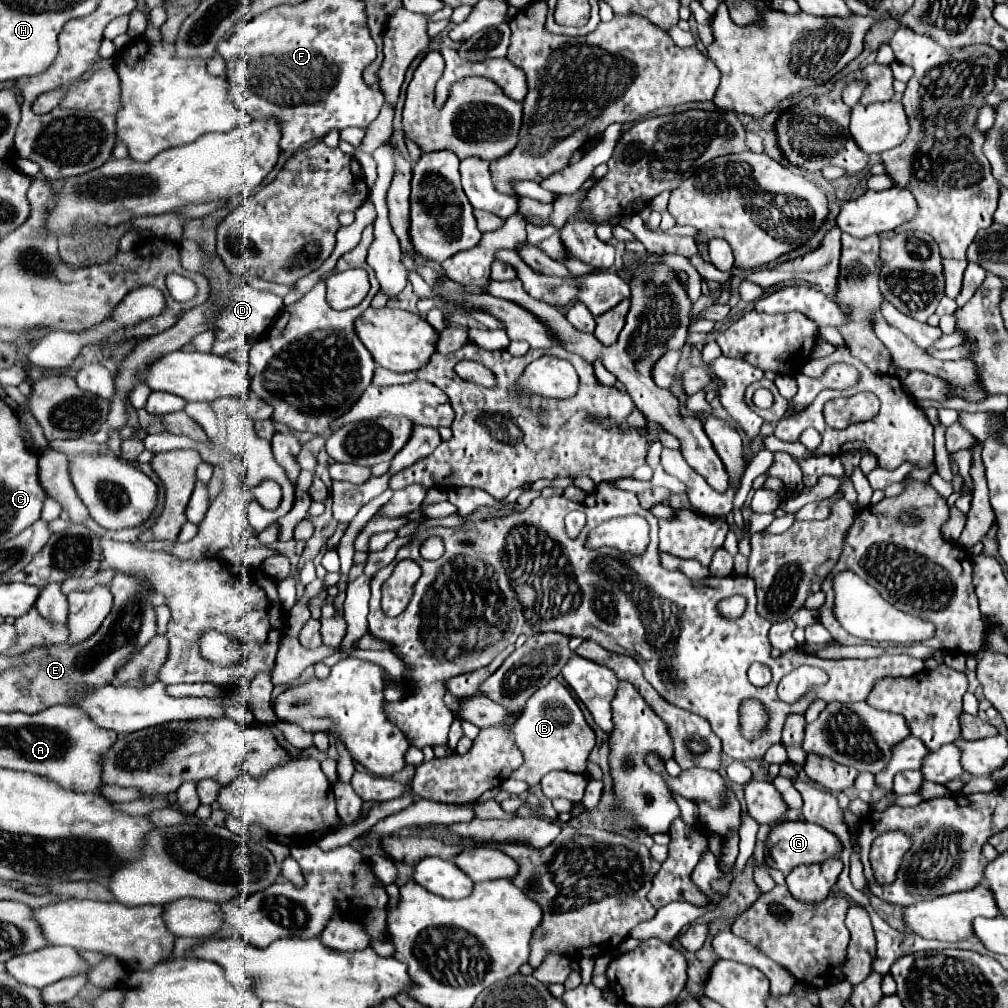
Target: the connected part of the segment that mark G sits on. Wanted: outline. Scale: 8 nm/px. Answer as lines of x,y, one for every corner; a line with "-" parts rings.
780,822
770,830
770,834
766,838
766,854
770,856
768,866
782,870
784,874
788,874
792,868
796,868
800,864
824,862
826,858
838,856
840,850
842,850
842,846
834,834
830,834
828,830
824,830
818,824
810,824
810,822

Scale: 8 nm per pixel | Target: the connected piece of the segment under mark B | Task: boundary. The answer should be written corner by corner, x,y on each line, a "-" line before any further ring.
554,680
556,686
544,686
534,692
528,700
522,716
516,720
512,728
514,740
518,740
518,748
524,754
524,766
514,772
514,780
524,780
530,788
534,788
546,772
552,770
568,770
568,772
586,772
586,760
590,750
596,744
594,730
586,724
584,714
576,700
572,698
570,690

